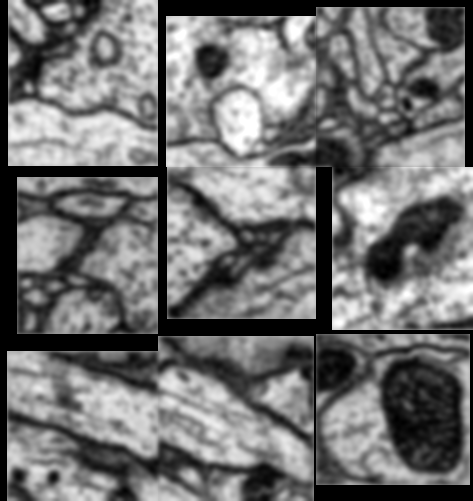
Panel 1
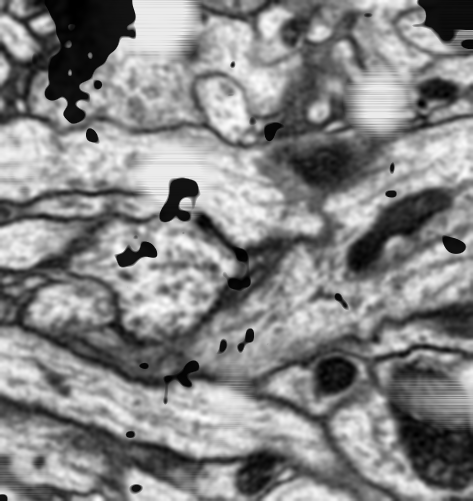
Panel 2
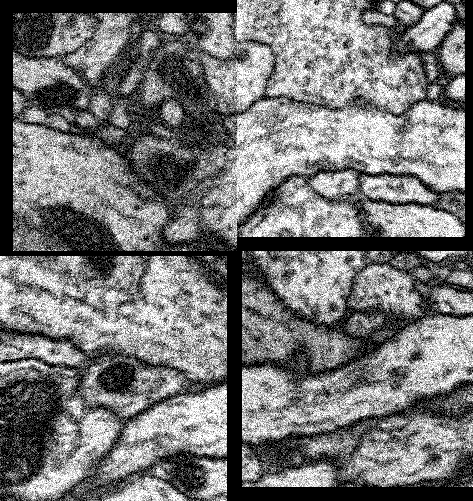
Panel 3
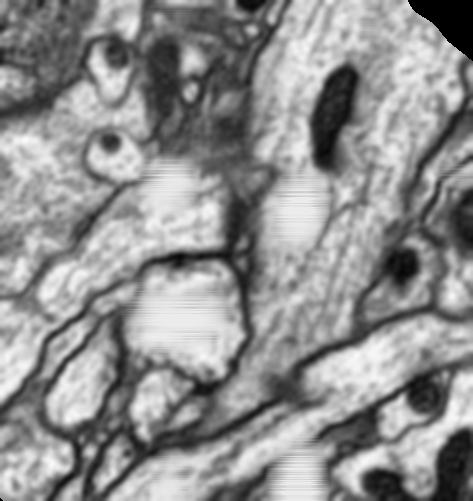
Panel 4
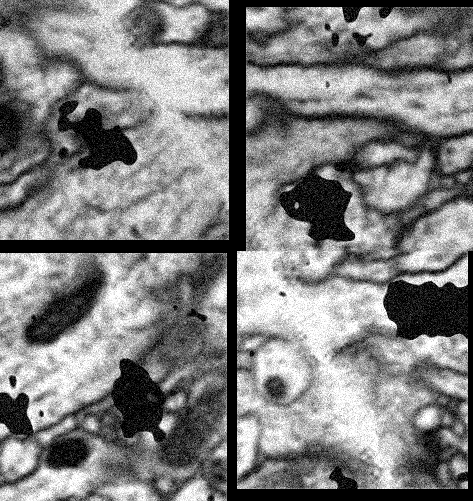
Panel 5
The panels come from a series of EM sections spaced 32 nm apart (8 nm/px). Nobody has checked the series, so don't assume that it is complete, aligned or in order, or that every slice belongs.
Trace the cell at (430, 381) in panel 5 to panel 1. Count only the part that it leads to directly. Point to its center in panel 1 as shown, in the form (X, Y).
(23, 20)

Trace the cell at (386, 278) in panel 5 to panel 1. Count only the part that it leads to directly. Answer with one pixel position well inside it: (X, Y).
(150, 210)

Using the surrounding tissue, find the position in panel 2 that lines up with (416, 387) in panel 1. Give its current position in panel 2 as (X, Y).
(421, 395)

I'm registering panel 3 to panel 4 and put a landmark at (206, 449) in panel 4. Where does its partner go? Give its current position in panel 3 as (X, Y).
(388, 357)

